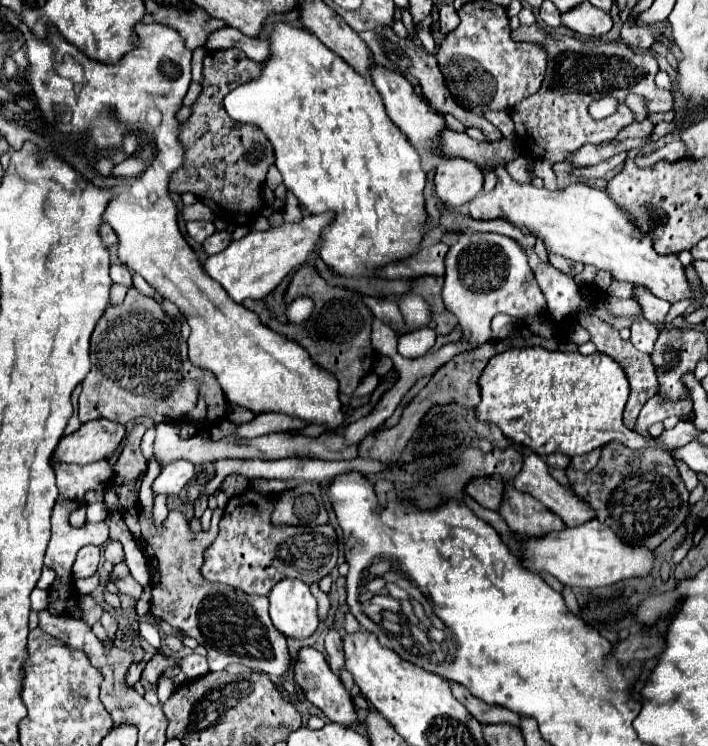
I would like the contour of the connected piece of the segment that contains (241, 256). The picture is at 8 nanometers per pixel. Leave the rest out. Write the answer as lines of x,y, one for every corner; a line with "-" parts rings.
334,212
308,214
300,222
282,222
262,232
252,230
244,238
234,240
224,252
210,256
204,262
204,270
212,280
222,284
234,302
242,302
246,298
266,298
286,274
290,274
294,268
300,268
308,260
320,242
324,228
332,224
334,216

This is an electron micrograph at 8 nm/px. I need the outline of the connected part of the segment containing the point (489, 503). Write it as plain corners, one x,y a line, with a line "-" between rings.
482,476
472,478
472,482
464,488
480,506
496,510
500,506
500,492
504,490
504,484
496,476

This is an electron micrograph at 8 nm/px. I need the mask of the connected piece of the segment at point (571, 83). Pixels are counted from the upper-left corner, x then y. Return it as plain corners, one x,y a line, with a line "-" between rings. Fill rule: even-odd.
538,24
518,26
512,32
512,40
544,42
548,48
548,70
542,88
510,110
516,126
516,144
526,156
544,156
550,162
560,162
570,152
588,142
602,144
604,140
612,140
620,132
620,128
634,122
634,112
624,106
624,98
628,94
638,94
648,100
648,116
654,112
672,110
672,92
662,90
654,84
658,62
652,54
634,54
622,42
582,42
574,36
554,36
544,32
-
600,96
616,96
620,100
620,106
616,114
604,120
592,120
592,116
588,114
588,104
592,100
598,100

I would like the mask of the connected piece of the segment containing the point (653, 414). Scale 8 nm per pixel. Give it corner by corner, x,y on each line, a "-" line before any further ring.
652,396
644,408
640,410
640,416
636,420
636,432
642,436
650,436
648,434
648,426
654,422
662,422
668,416
686,416
692,412
692,400
680,400
680,404
664,404
664,400
660,400
658,396

